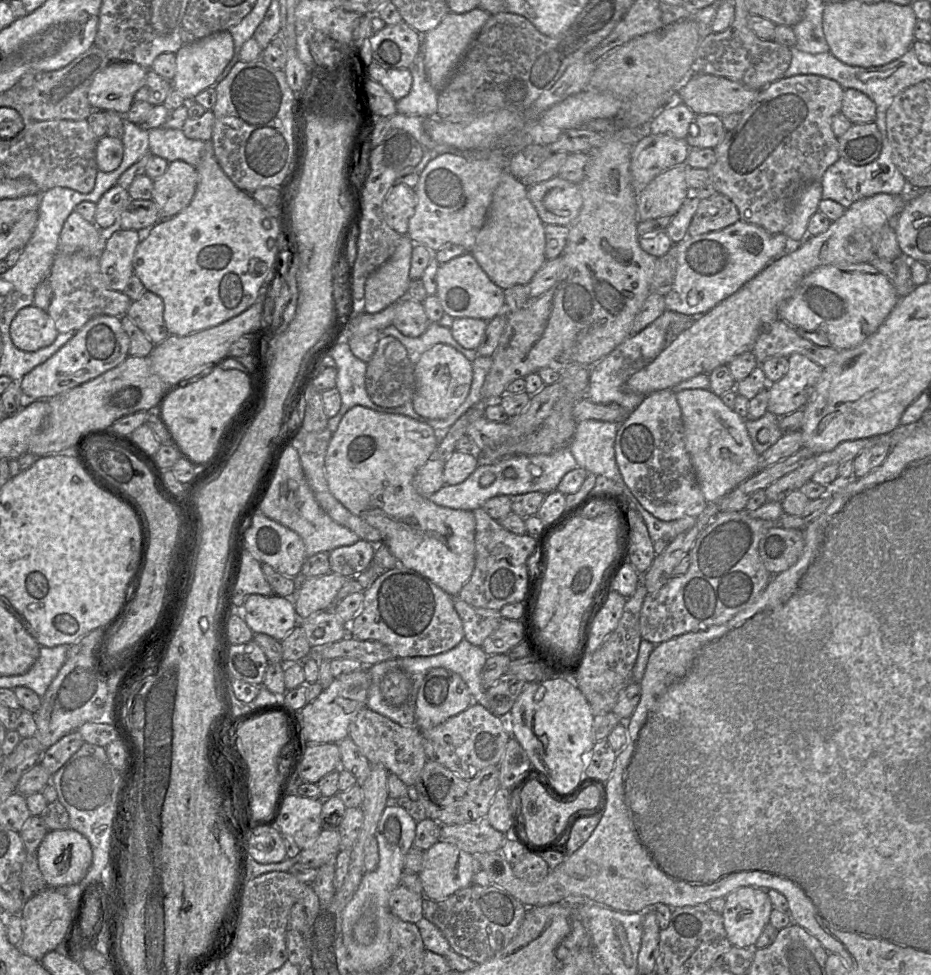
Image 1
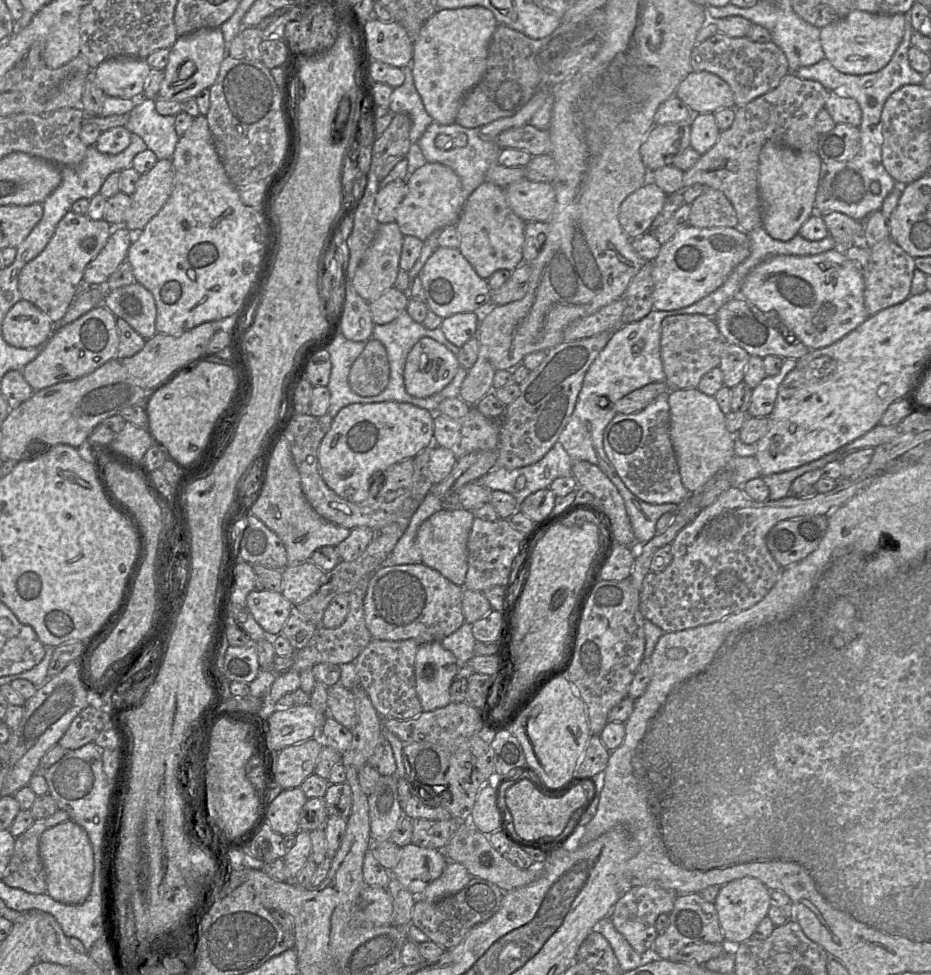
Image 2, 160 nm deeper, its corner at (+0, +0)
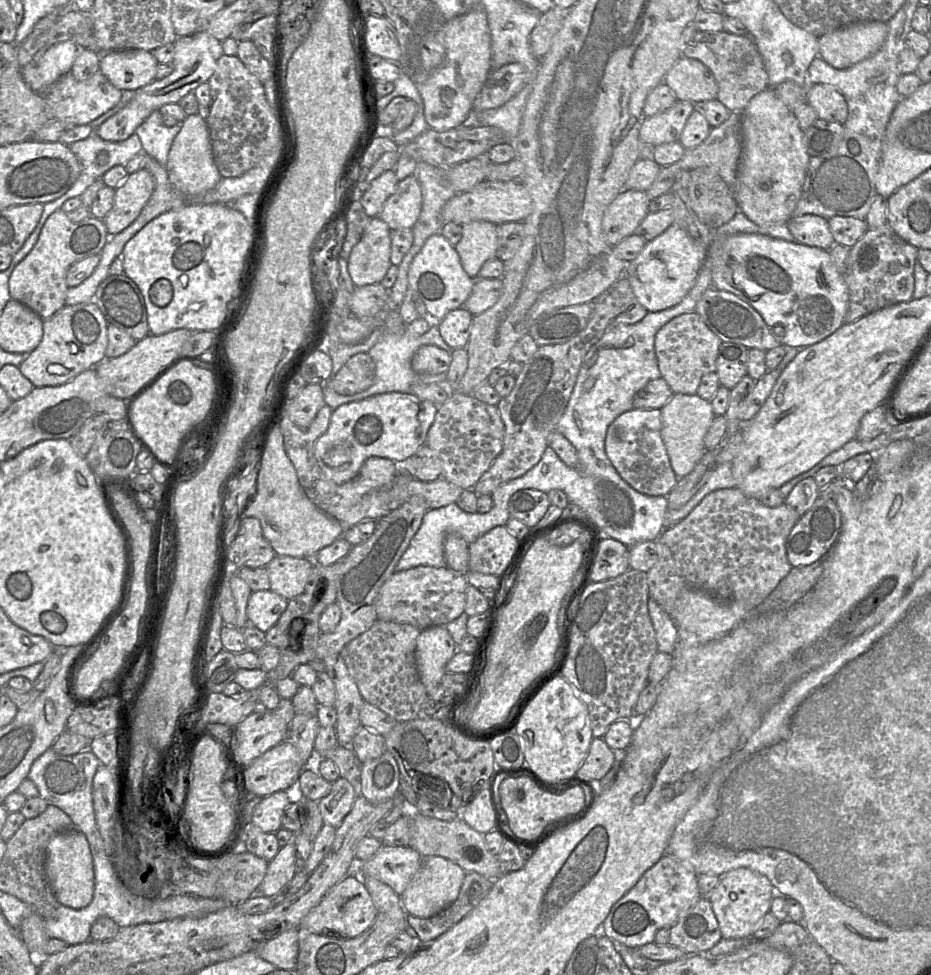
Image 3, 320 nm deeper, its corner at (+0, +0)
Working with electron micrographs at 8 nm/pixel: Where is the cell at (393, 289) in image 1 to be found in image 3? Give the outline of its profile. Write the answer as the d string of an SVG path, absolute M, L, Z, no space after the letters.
M379 217L370 218L347 260L355 286L378 284L391 266L390 228Z

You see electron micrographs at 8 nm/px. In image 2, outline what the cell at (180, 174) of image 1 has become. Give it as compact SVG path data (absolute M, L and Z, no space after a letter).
M170 159L158 160L147 173L140 175L131 196L131 206L125 213L124 226L140 229L161 210L173 188L174 170Z

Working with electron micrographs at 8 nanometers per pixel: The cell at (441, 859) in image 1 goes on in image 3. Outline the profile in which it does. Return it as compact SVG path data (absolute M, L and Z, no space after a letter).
M384 846L369 860L358 863L355 870L360 876L372 876L390 886L399 896L404 892L421 867L423 856L409 846Z

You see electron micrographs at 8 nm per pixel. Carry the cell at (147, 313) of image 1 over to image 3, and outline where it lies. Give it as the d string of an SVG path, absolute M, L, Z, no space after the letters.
M109 274L98 286L93 301L108 325L118 327L136 341L150 334L144 297L125 274Z

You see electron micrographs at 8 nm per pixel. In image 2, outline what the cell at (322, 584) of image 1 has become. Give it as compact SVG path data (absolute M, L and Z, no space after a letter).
M311 560L288 565L282 571L282 595L293 606L312 596L323 583L325 572Z

